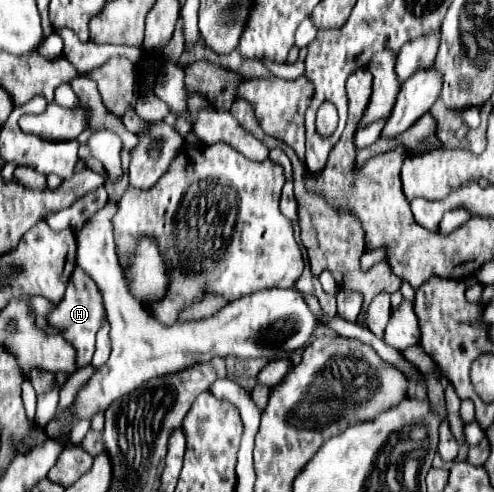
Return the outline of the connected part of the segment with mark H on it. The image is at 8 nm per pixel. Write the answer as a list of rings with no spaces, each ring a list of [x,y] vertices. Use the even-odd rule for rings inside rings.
[[[74,269],[74,273],[70,275],[70,279],[66,283],[66,293],[64,293],[62,301],[48,315],[48,319],[50,319],[52,325],[56,325],[62,331],[66,341],[70,341],[76,347],[78,367],[84,367],[92,361],[94,339],[96,339],[96,331],[100,329],[102,317],[104,317],[104,305],[102,305],[102,295],[100,295],[96,283],[82,269]]]

